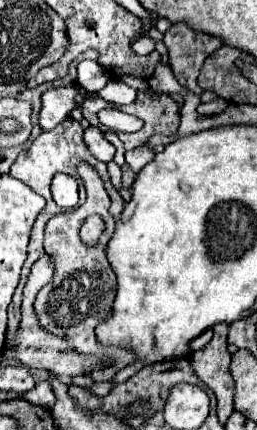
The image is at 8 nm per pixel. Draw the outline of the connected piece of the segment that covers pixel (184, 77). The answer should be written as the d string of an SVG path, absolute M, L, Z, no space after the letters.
M180 21L164 33L164 45L168 47L170 67L176 75L176 79L184 87L188 87L200 95L202 89L196 83L198 71L200 71L204 59L210 53L214 53L216 49L220 49L224 45L224 41L220 37L196 31L188 23Z

